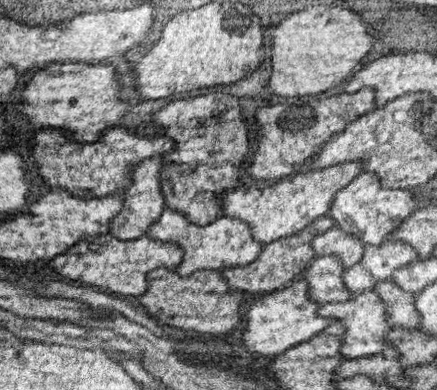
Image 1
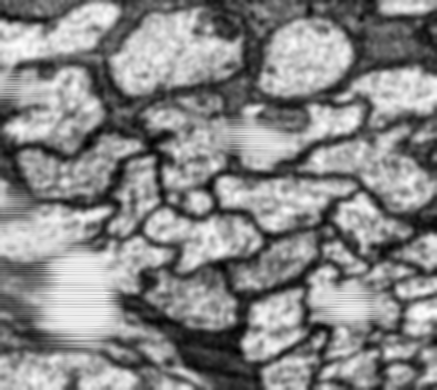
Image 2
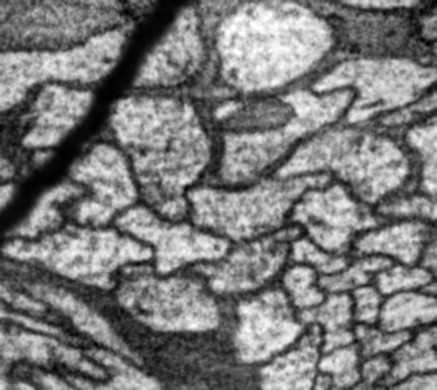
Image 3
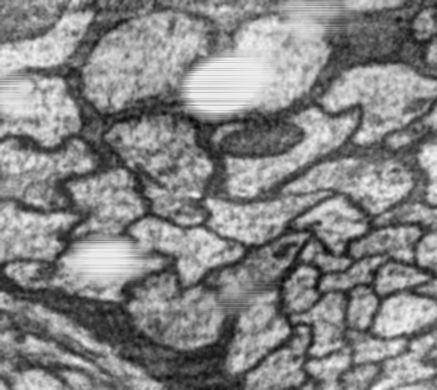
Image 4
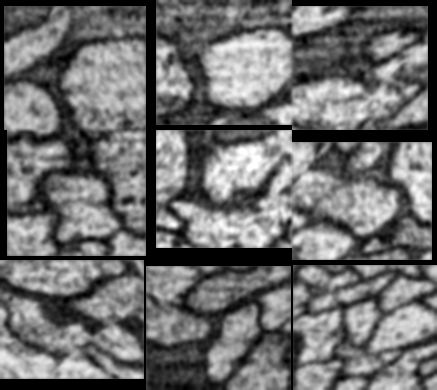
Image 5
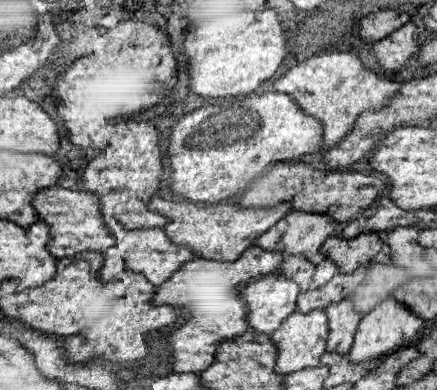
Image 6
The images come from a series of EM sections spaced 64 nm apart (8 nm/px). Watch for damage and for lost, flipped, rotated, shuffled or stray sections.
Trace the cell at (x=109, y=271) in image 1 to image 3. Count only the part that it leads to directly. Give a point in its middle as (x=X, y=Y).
(x=89, y=257)

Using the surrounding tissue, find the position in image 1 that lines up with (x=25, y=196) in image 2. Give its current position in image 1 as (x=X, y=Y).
(x=22, y=185)

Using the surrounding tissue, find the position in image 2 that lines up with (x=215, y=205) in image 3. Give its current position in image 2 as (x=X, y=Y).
(x=234, y=198)

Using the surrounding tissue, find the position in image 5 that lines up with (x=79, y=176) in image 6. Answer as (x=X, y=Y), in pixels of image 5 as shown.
(x=75, y=160)

